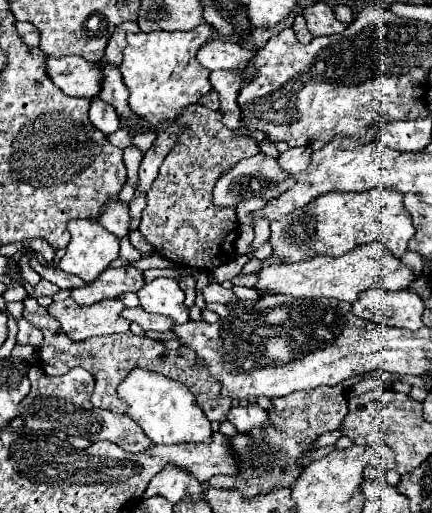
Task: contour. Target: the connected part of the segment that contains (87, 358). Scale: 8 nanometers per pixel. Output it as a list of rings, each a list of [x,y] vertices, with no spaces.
[[[28,296],[24,300],[24,318],[28,322],[36,324],[42,330],[42,334],[44,334],[44,342],[40,346],[38,358],[40,358],[40,364],[42,364],[42,368],[44,368],[44,372],[48,376],[66,374],[70,368],[81,366],[94,376],[94,380],[97,383],[101,382],[101,386],[94,386],[91,395],[91,403],[95,407],[112,410],[112,412],[118,412],[118,414],[126,414],[126,404],[122,404],[122,400],[118,398],[116,388],[118,388],[122,378],[132,368],[146,368],[146,370],[164,374],[164,376],[168,376],[172,380],[178,380],[186,388],[190,388],[190,392],[194,394],[198,406],[202,408],[202,412],[206,414],[208,420],[224,422],[228,418],[232,400],[230,398],[224,398],[224,400],[218,398],[218,392],[220,392],[218,382],[202,366],[196,364],[196,354],[192,350],[188,350],[186,346],[180,346],[176,350],[168,350],[162,342],[150,340],[146,336],[134,336],[132,332],[122,332],[122,334],[112,334],[112,336],[102,336],[102,338],[90,338],[90,340],[74,342],[72,338],[68,338],[60,330],[58,322],[46,312],[46,308],[42,308],[36,302],[34,296]]]

